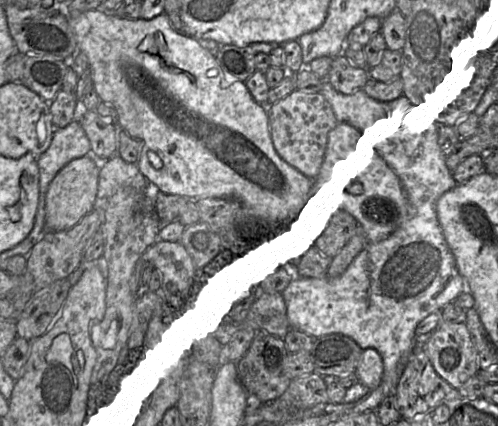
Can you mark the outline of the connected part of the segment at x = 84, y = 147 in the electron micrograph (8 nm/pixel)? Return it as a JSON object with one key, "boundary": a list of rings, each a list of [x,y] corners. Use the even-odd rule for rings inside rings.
{"boundary":[[[75,119],[63,129],[56,129],[49,149],[38,157],[39,203],[46,203],[46,195],[51,183],[68,164],[87,156],[92,156],[92,146],[78,120]]]}

